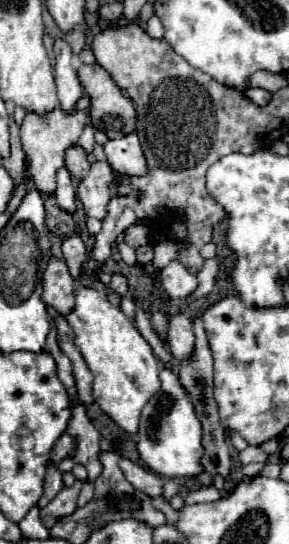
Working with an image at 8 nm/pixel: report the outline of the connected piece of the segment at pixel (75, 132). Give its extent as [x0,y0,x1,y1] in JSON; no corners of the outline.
[20,93,90,195]

